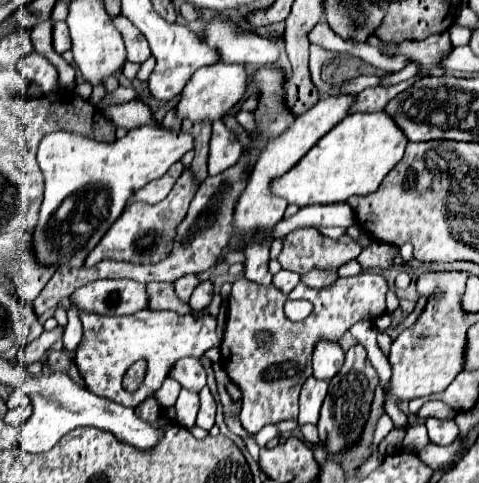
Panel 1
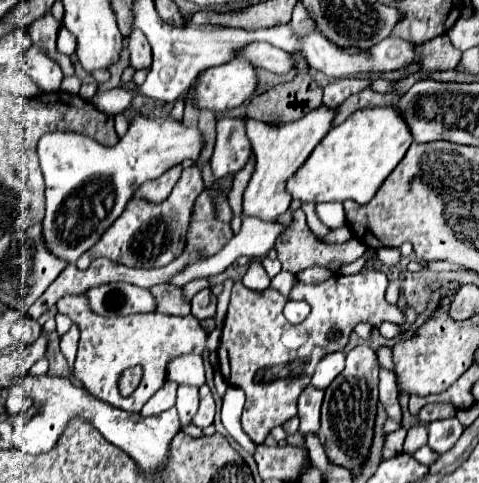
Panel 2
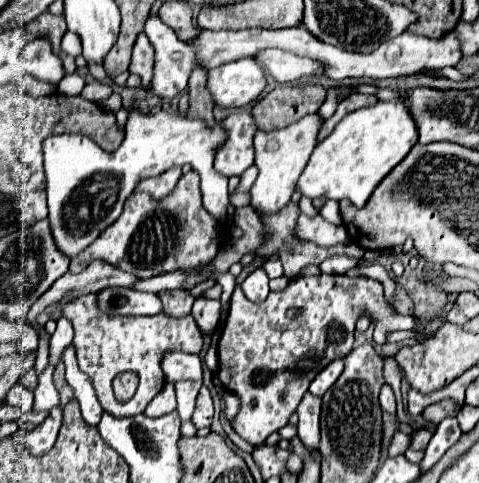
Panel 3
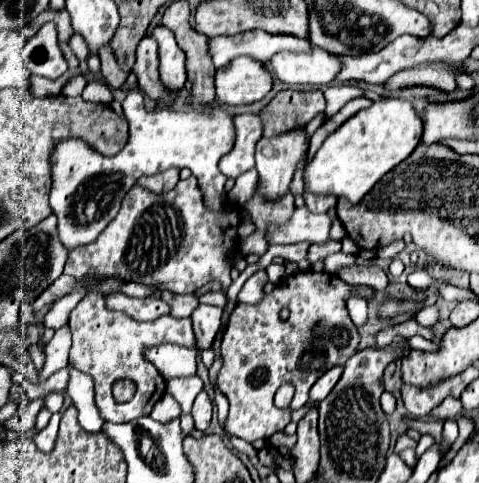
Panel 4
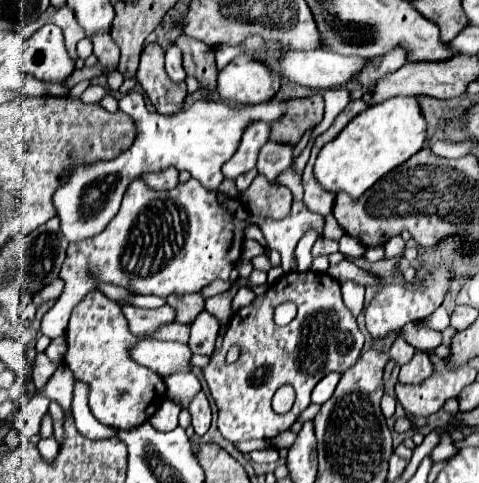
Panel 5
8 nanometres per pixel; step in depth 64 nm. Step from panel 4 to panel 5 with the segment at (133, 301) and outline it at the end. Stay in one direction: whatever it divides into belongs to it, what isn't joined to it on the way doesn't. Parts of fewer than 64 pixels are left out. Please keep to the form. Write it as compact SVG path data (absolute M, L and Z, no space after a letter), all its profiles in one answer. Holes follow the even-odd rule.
M122 306L122 312L128 320L130 332L134 336L152 336L160 326L172 324L176 320L176 310L172 306L162 306L158 310L140 310L134 306Z

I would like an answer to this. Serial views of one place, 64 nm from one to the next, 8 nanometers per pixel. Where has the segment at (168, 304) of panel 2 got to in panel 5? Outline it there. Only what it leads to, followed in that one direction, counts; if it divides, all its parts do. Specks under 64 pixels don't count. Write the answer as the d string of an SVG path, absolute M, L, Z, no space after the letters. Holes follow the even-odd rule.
M172 294L168 296L168 304L176 310L176 320L182 324L192 324L198 314L204 310L204 296L202 294Z

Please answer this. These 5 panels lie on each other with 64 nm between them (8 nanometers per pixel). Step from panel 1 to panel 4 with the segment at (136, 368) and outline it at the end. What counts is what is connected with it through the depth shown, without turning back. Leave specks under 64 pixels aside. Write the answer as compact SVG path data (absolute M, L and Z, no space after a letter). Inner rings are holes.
M118 380L113 385L113 396L117 402L126 402L132 399L136 390L135 384L130 380Z

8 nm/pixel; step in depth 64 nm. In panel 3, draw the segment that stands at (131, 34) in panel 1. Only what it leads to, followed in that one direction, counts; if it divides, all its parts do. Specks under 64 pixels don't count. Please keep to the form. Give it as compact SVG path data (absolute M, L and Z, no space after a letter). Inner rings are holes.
M144 32L138 36L132 52L132 64L130 72L138 74L142 78L142 88L148 90L152 86L152 70L154 70L154 48L150 40L144 36Z

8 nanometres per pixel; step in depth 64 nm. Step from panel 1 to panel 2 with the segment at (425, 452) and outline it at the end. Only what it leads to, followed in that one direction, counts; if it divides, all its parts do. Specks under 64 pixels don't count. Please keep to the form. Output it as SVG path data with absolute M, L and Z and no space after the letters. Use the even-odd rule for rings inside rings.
M424 446L424 448L416 450L412 456L416 456L416 460L418 460L418 462L422 462L422 464L426 464L426 466L434 464L434 462L436 462L436 458L438 458L438 456L428 448L428 446Z

